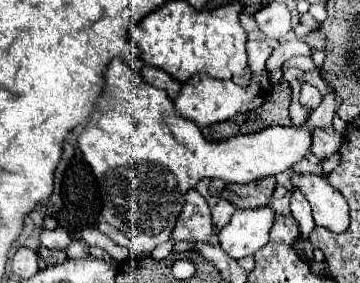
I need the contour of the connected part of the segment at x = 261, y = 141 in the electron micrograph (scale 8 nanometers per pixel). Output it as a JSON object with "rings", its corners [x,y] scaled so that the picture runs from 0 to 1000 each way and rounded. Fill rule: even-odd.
{"rings":[[[317,205],[289,261],[289,325],[267,360],[267,396],[222,473],[217,516],[272,636],[283,770],[356,834],[367,898],[417,905],[439,862],[472,841],[511,686],[550,636],[611,629],[644,650],[689,650],[811,594],[861,537],[872,459],[922,445],[928,375],[928,325],[911,318],[894,367],[828,452],[750,445],[711,473],[578,502],[539,431],[489,403],[461,318],[417,304],[389,247],[344,205]]]}

